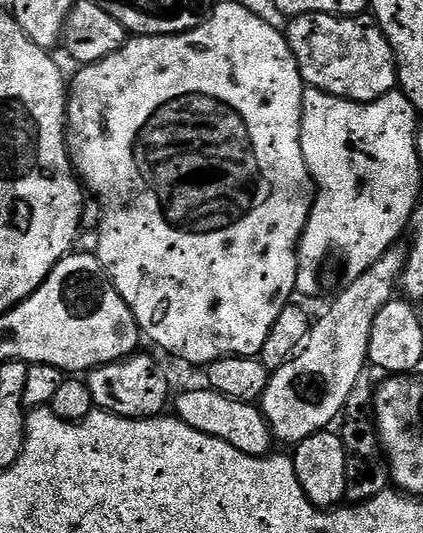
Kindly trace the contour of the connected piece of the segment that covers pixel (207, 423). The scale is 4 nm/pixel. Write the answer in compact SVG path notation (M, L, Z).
M211 389L204 391L184 391L175 396L175 418L181 419L190 429L198 429L198 433L206 433L218 441L226 441L226 445L234 445L247 455L267 455L273 450L274 436L268 418L256 403L243 403L241 399L231 399Z

